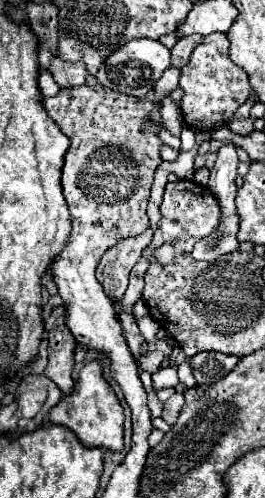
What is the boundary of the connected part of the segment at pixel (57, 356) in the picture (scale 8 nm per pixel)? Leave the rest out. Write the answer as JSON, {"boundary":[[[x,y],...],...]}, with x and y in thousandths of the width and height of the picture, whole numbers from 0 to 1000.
{"boundary":[[[208,616],[192,633],[170,645],[170,673],[185,685],[177,709],[185,709],[185,729],[170,737],[170,757],[185,757],[230,785],[238,793],[275,785],[275,761],[268,761],[268,741],[275,741],[275,705],[283,705],[283,677],[245,653],[238,637],[238,616]]]}

